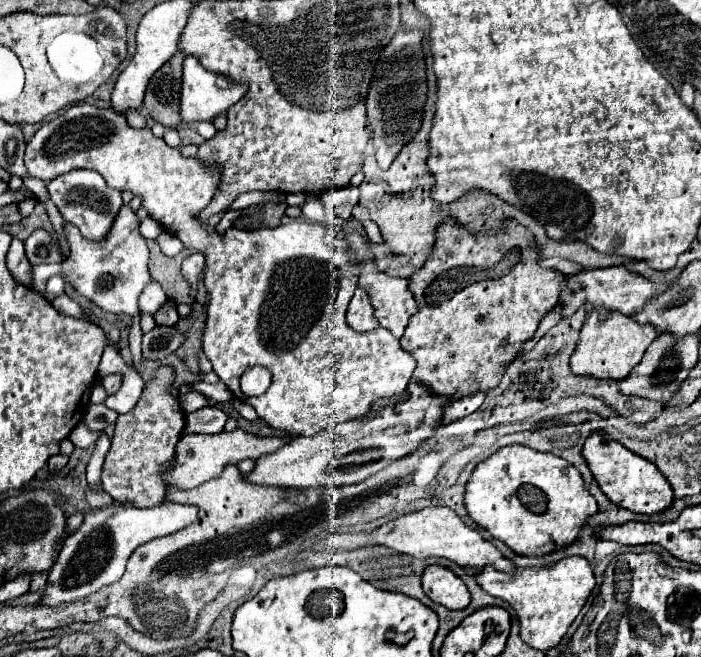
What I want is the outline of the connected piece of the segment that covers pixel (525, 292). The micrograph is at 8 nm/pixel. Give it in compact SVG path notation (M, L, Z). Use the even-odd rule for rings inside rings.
M444 218L434 232L434 244L426 254L424 266L408 278L408 290L416 300L418 312L410 318L400 344L416 360L412 380L424 384L436 396L452 400L496 388L508 364L536 334L540 320L556 306L566 278L554 268L540 266L540 248L532 232L512 218L502 220L500 228L492 232L472 232L458 220Z

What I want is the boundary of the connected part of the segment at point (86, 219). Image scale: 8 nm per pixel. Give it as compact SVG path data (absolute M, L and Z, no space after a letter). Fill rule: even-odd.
M70 170L68 174L54 178L48 184L48 188L50 188L50 200L56 204L58 210L62 210L60 214L66 216L66 222L74 224L88 240L102 240L116 212L122 206L120 192L108 188L104 184L104 178L92 170Z

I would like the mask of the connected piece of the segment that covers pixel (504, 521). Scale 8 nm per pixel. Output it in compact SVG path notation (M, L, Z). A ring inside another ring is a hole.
M504 446L476 464L466 482L464 506L480 528L522 556L542 556L572 544L584 520L598 510L572 464L526 446Z

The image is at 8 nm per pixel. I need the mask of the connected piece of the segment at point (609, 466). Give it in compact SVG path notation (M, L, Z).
M592 432L586 438L586 444L582 448L582 456L588 464L588 468L592 470L594 480L598 482L600 490L620 508L626 508L630 512L642 512L642 514L654 514L654 512L662 512L672 504L672 488L666 482L666 478L662 476L662 472L648 462L642 456L636 456L634 452L630 452L628 448L624 448L620 442L608 438L606 434L600 432Z

